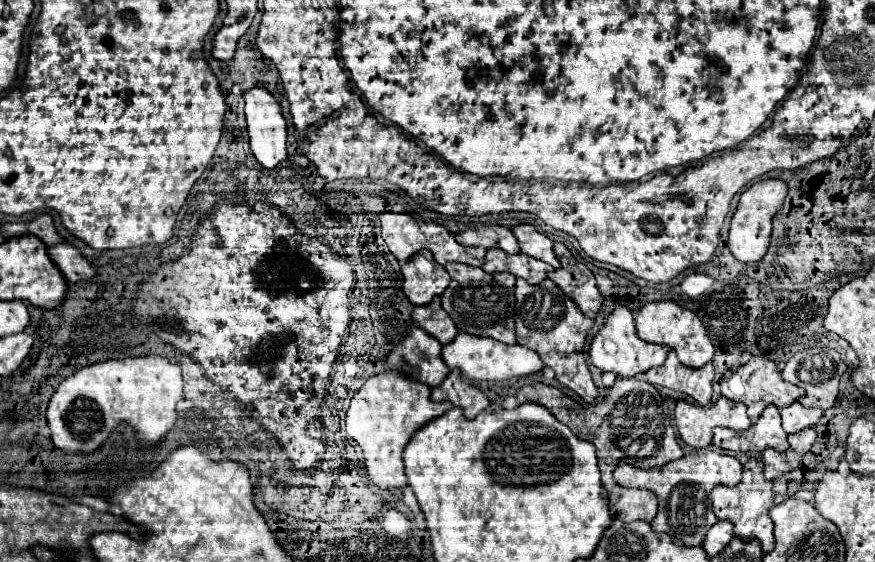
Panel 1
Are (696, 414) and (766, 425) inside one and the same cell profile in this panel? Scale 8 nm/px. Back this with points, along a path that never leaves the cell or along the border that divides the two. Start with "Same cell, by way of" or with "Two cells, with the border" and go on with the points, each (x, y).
Two cells, with the border (713, 443), (713, 428), (716, 428), (717, 426), (724, 426), (725, 428), (736, 430), (737, 432), (744, 432), (746, 429), (749, 429), (753, 424)

